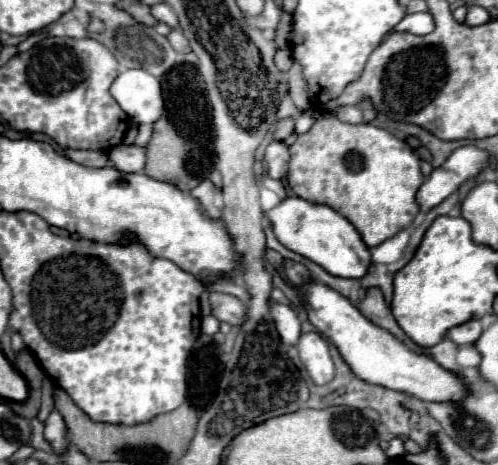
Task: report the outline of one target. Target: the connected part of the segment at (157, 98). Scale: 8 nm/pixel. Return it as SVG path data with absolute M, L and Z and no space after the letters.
M142 68L124 70L112 82L110 94L134 124L154 124L164 114L164 98L160 88L162 72L146 72Z

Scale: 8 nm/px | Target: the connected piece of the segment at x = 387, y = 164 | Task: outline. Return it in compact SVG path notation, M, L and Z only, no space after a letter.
M336 116L316 120L312 128L306 134L298 136L296 142L290 146L290 166L286 178L290 190L296 196L310 202L326 204L342 214L356 228L368 248L394 238L400 230L408 228L420 212L420 206L416 204L416 192L424 182L424 176L420 172L420 158L404 140L398 140L390 132L370 124L354 126L338 120Z

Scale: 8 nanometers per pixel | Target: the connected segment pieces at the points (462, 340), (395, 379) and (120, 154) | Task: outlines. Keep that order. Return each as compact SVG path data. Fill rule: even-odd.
M472 318L468 320L466 324L460 324L460 326L454 326L450 332L448 332L448 338L454 340L456 344L474 344L482 334L482 324L478 318Z
M314 280L310 284L304 284L302 292L304 292L302 302L308 310L310 322L338 348L344 362L352 368L352 372L358 378L370 384L392 388L396 392L404 392L408 396L416 396L418 400L424 402L460 404L460 400L466 400L468 386L460 376L436 364L432 356L410 350L402 340L396 340L396 336L392 336L388 330L372 324L366 316L360 314L358 308L354 308L336 290Z
M120 144L112 148L108 156L114 162L114 168L120 172L142 172L146 164L146 148L136 144Z

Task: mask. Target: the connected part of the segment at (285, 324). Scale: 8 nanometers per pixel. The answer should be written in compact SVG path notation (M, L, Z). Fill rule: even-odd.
M272 304L270 312L272 312L272 318L276 322L276 330L280 334L280 340L288 346L298 344L302 330L300 330L300 318L296 316L296 312L284 304Z

